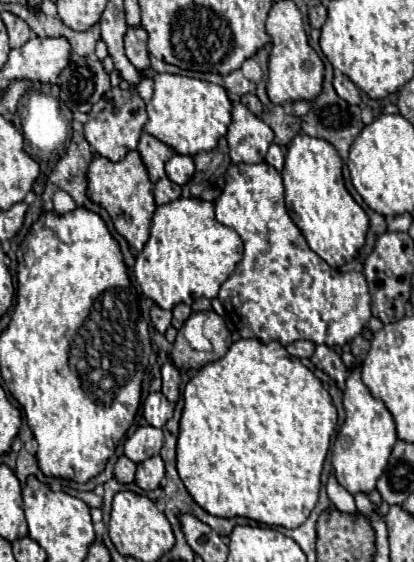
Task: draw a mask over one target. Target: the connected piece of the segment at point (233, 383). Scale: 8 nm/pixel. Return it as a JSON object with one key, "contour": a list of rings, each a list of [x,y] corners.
{"contour":[[[240,339],[236,341],[228,353],[214,361],[204,365],[186,385],[184,389],[184,411],[180,417],[180,435],[178,435],[178,475],[182,483],[186,485],[188,493],[194,497],[194,501],[208,511],[210,515],[216,517],[248,517],[258,523],[266,525],[280,525],[294,529],[306,521],[310,511],[314,509],[318,501],[318,491],[320,491],[320,473],[324,467],[324,459],[330,448],[330,435],[336,427],[336,407],[328,395],[328,391],[322,387],[320,379],[306,367],[298,357],[292,357],[278,341],[262,343],[260,339]]]}

